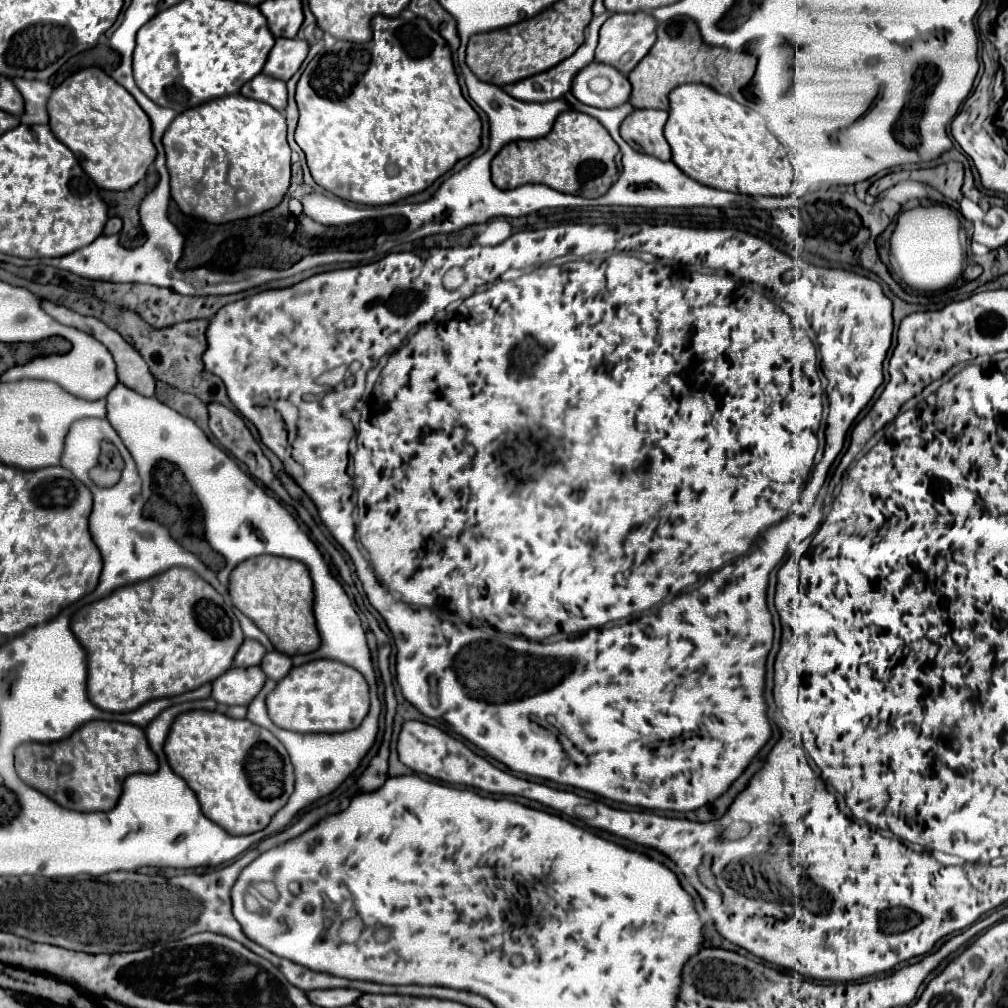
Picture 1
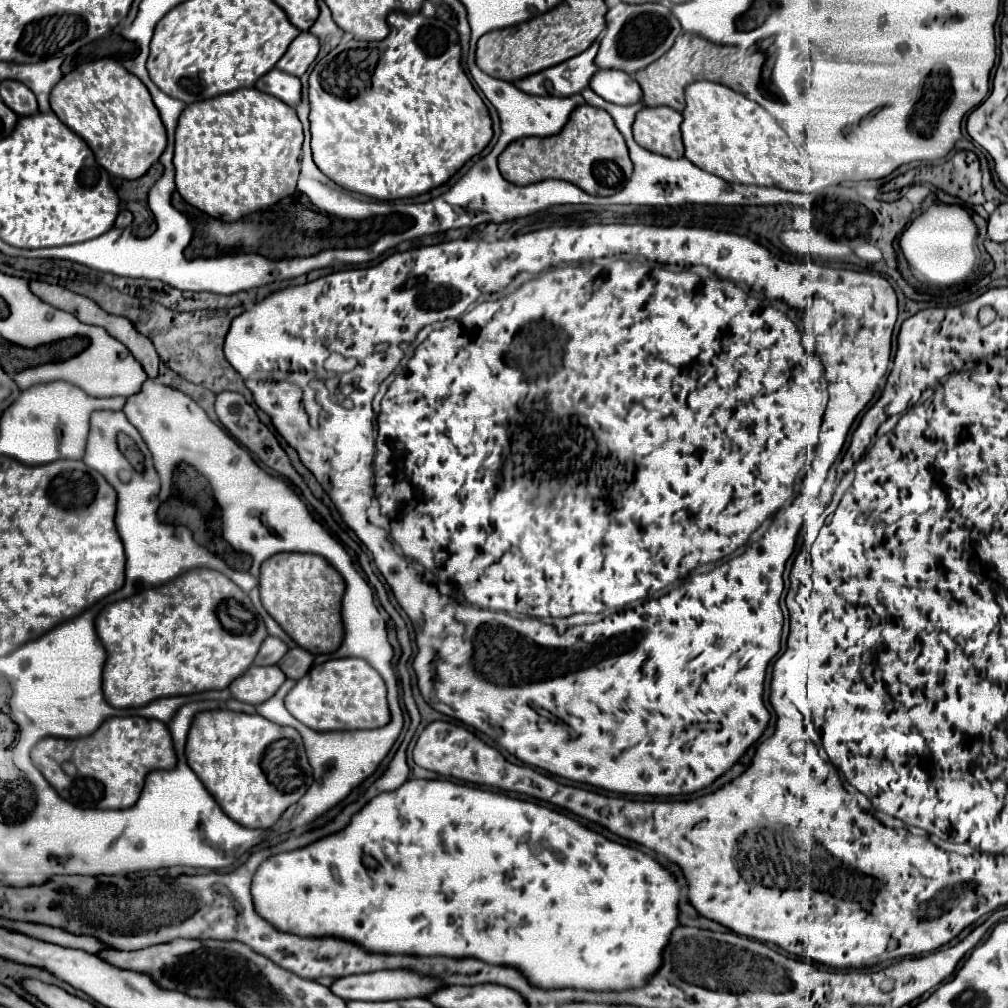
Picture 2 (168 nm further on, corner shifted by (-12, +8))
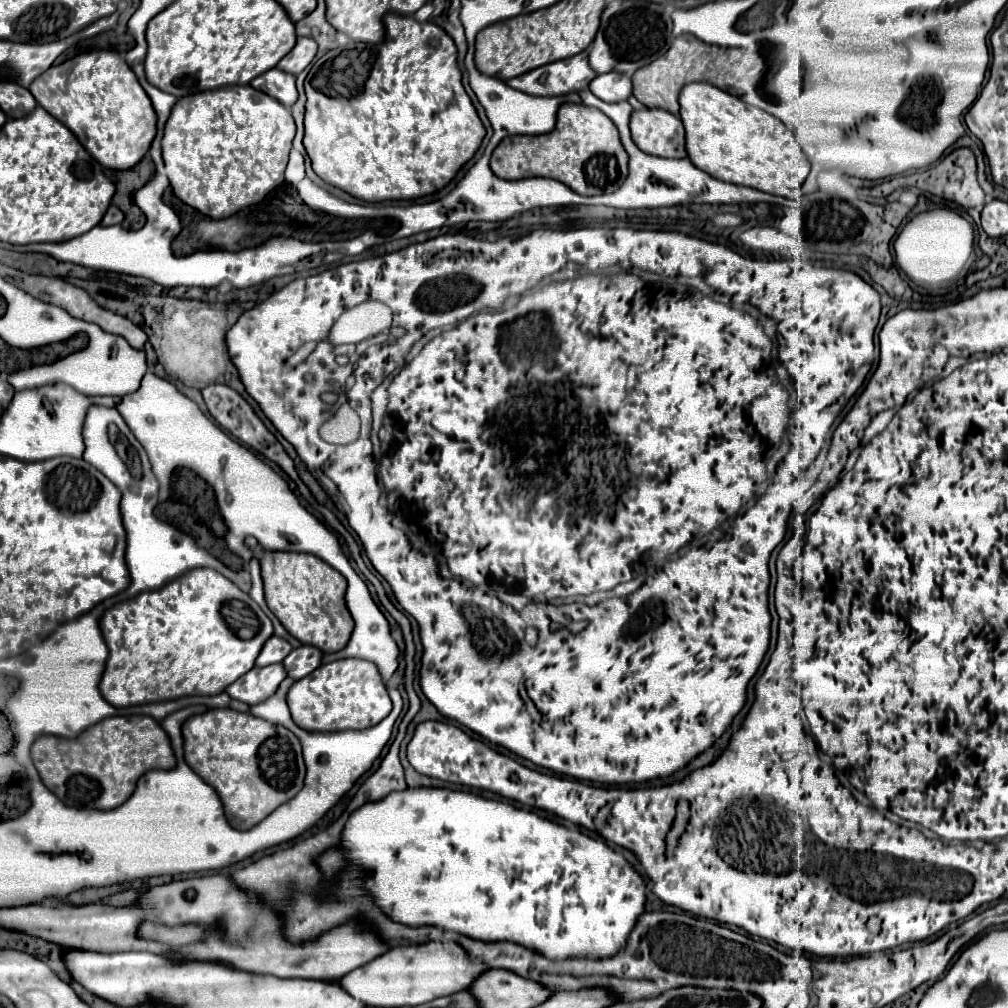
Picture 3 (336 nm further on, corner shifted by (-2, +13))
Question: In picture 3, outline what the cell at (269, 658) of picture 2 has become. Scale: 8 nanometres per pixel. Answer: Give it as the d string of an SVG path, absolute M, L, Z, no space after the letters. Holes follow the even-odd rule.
M272 636L272 638L264 644L264 648L262 648L262 652L260 652L258 660L256 660L256 666L278 664L278 662L282 662L282 660L290 654L290 650L292 650L292 646L290 646L286 640L282 640L282 638L278 638L278 636Z

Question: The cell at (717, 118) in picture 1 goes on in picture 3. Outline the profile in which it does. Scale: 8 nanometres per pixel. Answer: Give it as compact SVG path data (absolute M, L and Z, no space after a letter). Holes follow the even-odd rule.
M694 82L682 88L680 92L680 120L684 122L686 128L686 152L694 166L724 182L734 182L738 186L748 186L760 192L800 202L802 184L810 174L810 162L804 156L802 148L798 146L794 134L778 118L756 106L748 106L740 98L716 86L710 86L706 82Z

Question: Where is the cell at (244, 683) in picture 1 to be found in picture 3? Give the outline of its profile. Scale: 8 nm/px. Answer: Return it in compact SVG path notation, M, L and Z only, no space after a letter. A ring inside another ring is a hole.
M272 664L266 668L252 668L242 678L238 678L234 684L226 688L230 698L246 702L246 704L258 704L266 698L270 698L280 682L286 678L286 670L282 664Z

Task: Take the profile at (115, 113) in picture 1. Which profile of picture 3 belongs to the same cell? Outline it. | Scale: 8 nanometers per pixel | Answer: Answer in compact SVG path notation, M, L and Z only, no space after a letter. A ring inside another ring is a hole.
M114 50L78 54L48 68L28 86L36 102L70 128L82 146L106 168L128 170L136 166L156 136L156 112L136 74Z

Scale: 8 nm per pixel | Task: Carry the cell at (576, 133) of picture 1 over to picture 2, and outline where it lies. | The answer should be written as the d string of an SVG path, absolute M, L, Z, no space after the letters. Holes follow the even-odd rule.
M578 105L572 113L568 123L564 125L564 129L558 135L552 137L528 137L528 139L518 139L514 143L510 143L498 157L498 167L500 173L514 185L530 185L536 181L544 181L544 179L562 179L568 183L578 185L580 189L584 189L590 195L614 195L618 193L628 177L632 175L632 161L628 157L628 147L626 141L622 137L622 133L616 129L612 117L598 107L590 107L590 105Z

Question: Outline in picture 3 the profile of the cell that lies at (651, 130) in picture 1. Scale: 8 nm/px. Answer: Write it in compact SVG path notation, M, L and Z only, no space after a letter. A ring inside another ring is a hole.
M638 110L630 118L634 144L652 156L686 158L684 124L678 116L666 110Z

